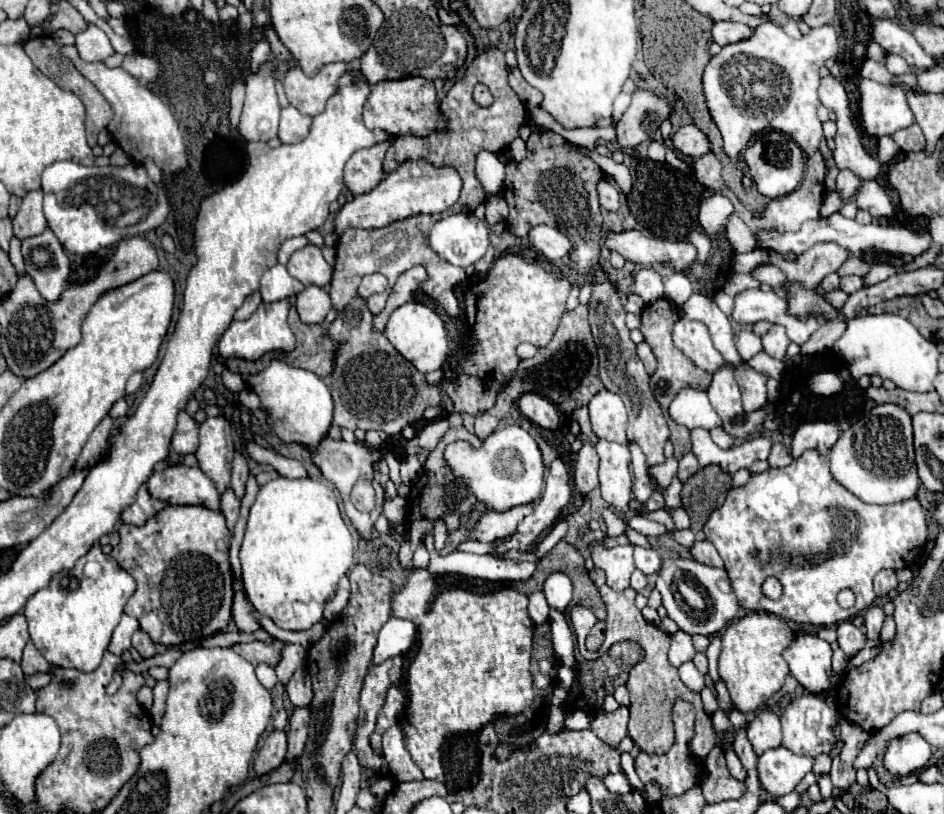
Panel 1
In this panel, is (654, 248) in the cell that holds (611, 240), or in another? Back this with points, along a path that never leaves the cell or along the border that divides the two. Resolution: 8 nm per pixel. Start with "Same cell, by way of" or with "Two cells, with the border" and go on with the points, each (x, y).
Same cell, by way of (632, 248)

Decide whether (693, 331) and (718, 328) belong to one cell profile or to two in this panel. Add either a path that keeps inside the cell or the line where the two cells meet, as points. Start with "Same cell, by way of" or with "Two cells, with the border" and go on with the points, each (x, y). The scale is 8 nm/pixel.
Two cells, with the border (680, 317), (685, 318), (685, 320), (702, 322), (709, 331), (713, 346), (719, 350), (725, 362), (728, 362), (728, 365)

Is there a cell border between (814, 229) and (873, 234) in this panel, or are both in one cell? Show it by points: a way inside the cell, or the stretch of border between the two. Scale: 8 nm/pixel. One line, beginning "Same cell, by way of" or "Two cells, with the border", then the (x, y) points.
Same cell, by way of (868, 236)

